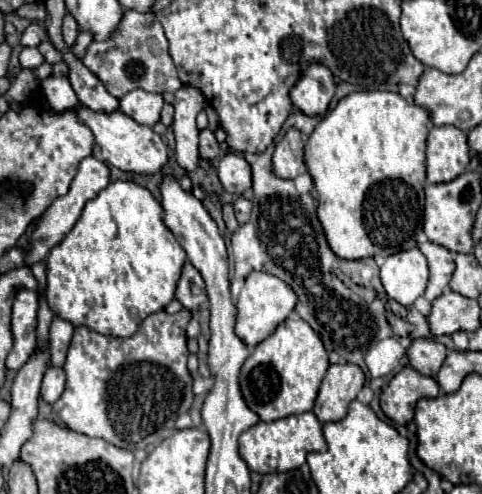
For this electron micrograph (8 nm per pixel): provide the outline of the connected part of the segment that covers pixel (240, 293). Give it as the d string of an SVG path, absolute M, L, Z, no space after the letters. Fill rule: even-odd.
M252 271L248 277L244 279L236 279L236 275L230 279L230 291L233 303L236 303L236 335L246 343L248 349L254 349L258 343L262 343L266 337L270 337L276 327L292 313L294 305L296 305L296 295L294 291L278 277L268 275L268 273L260 273L260 271Z

